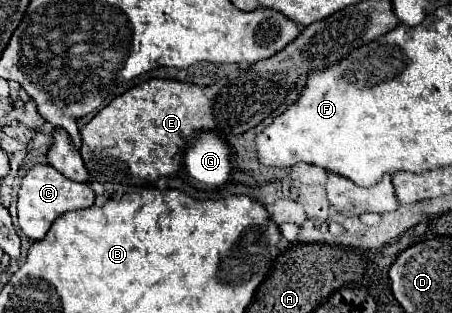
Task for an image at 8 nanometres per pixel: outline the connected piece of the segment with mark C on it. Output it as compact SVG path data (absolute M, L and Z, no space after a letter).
M47 163L33 165L25 173L25 177L21 181L21 189L19 189L19 201L17 201L19 227L29 239L37 241L37 239L43 239L47 235L47 231L51 229L51 225L57 217L61 217L63 213L69 213L69 211L89 209L93 203L95 203L95 193L87 183L71 181Z

